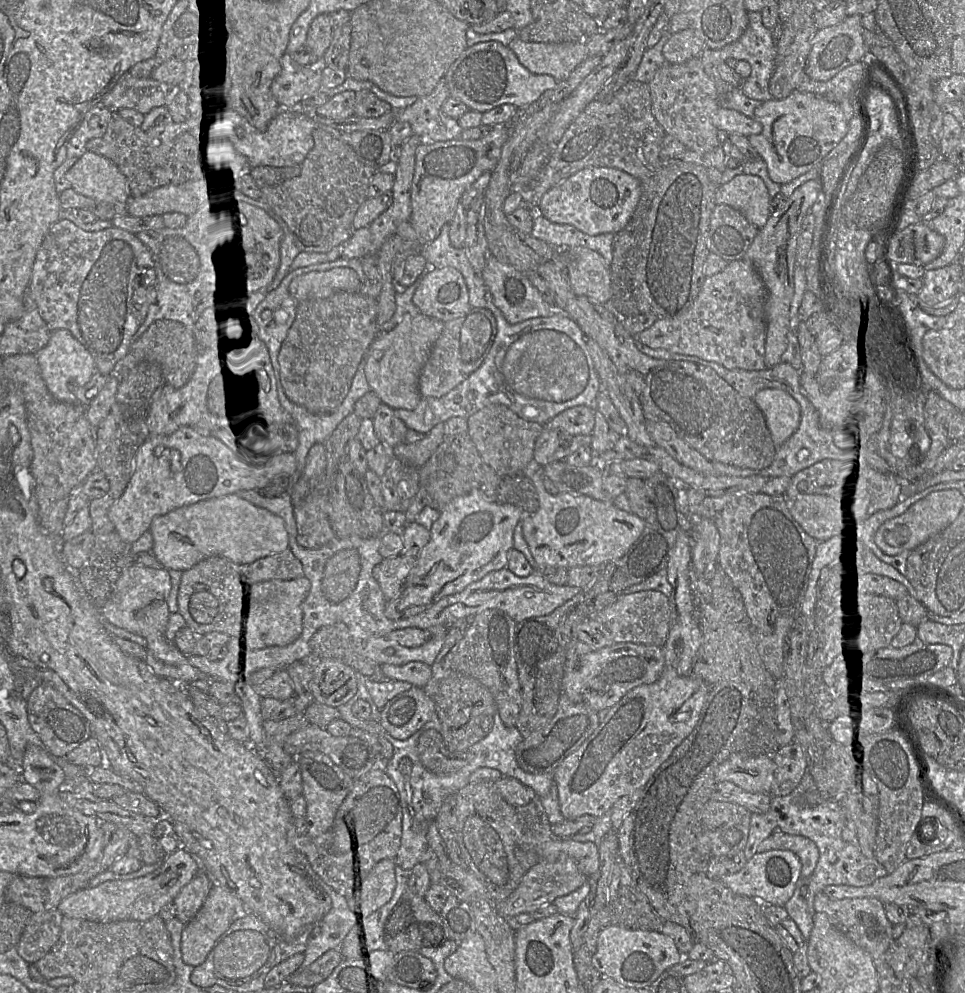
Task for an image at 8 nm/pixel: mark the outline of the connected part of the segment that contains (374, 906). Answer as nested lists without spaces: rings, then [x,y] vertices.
[[[395,859],[381,860],[363,886],[346,898],[349,910],[356,915],[371,915],[386,905],[397,886],[396,865]]]

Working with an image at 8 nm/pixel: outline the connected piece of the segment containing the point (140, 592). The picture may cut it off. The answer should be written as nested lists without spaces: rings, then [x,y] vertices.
[[[138,562],[128,565],[116,581],[114,590],[101,609],[101,615],[112,625],[125,629],[133,634],[137,634],[146,640],[146,663],[150,670],[157,676],[169,679],[179,684],[189,684],[196,680],[201,680],[207,684],[218,682],[217,680],[194,666],[190,665],[187,656],[183,655],[177,647],[165,638],[165,630],[169,619],[168,597],[171,588],[168,569],[153,568]]]

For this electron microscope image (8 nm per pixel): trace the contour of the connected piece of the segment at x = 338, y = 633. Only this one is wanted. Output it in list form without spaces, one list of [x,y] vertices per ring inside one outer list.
[[[345,622],[322,626],[311,640],[312,653],[320,658],[335,658],[351,666],[357,673],[375,682],[386,682],[381,664],[363,656],[355,646],[350,627]]]

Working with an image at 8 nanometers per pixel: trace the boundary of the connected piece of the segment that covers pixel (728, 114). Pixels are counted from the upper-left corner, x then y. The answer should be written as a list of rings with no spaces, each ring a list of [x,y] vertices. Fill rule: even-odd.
[[[718,107],[711,121],[722,134],[737,133],[748,137],[762,131],[758,121],[734,109]]]

